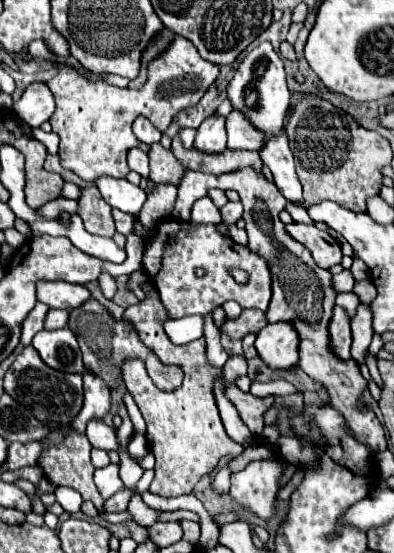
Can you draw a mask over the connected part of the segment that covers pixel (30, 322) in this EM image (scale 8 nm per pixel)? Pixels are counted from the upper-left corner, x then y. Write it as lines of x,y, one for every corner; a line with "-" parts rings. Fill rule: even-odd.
36,303
36,307
28,313
28,317
24,319
22,323
22,337
20,337
20,343
22,345
30,345
32,337
44,329
44,319
48,315
50,307
48,305
42,305
42,303

